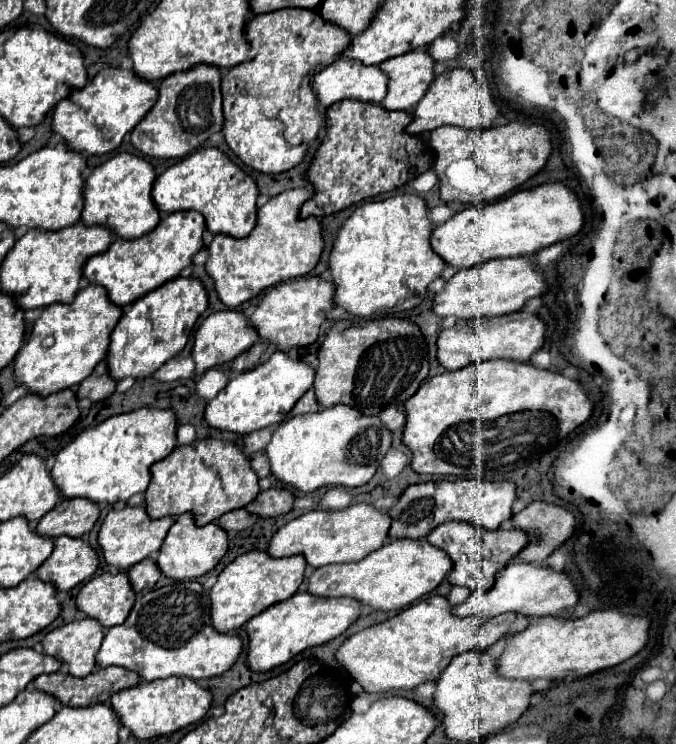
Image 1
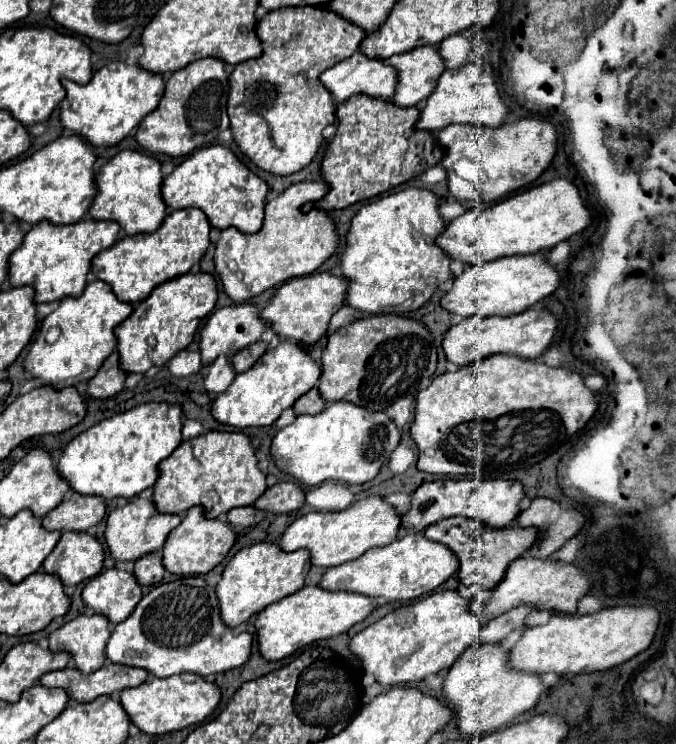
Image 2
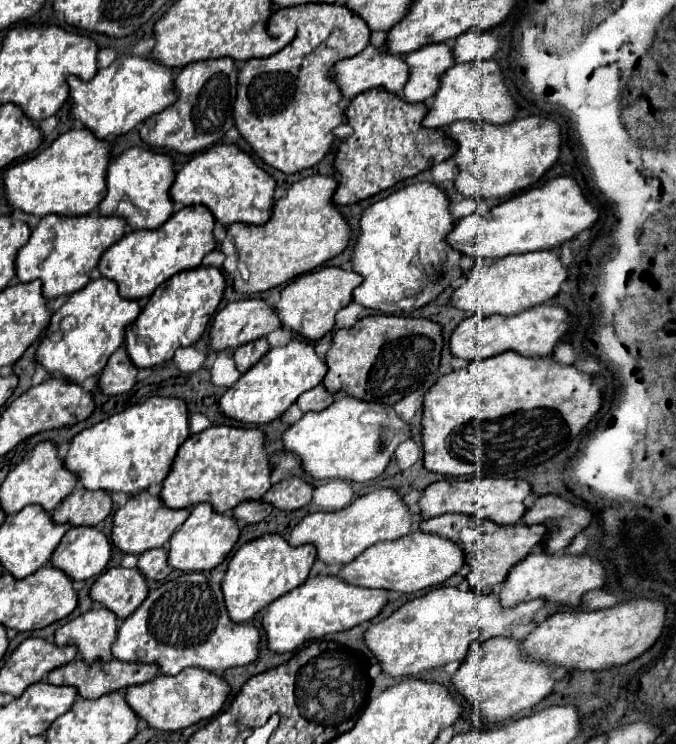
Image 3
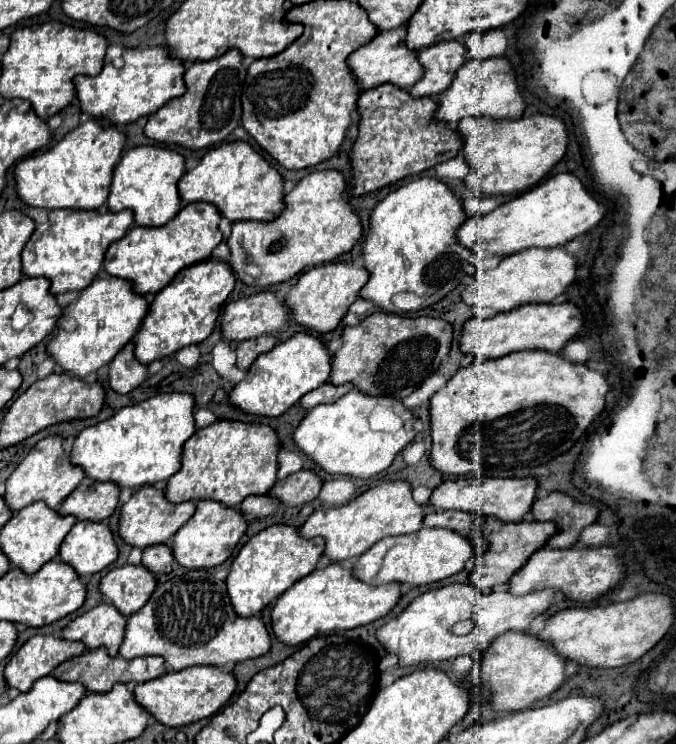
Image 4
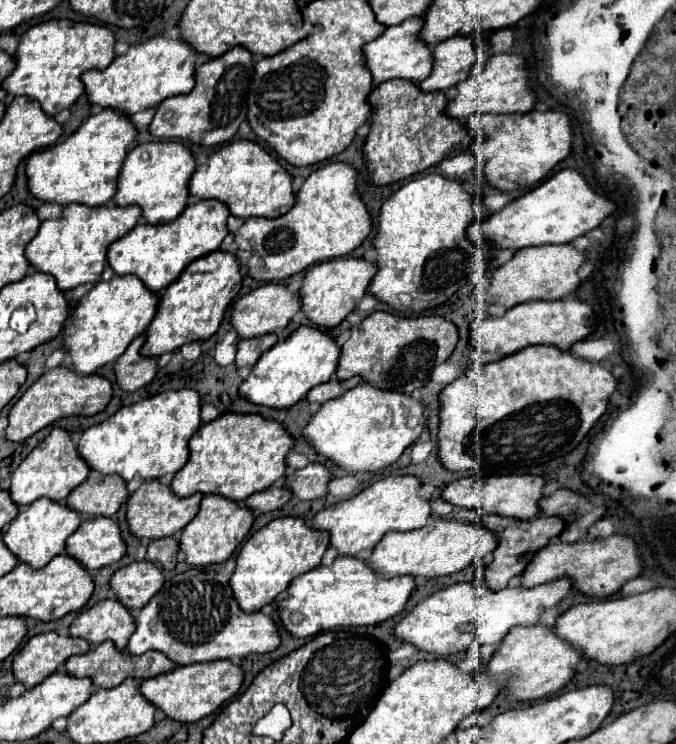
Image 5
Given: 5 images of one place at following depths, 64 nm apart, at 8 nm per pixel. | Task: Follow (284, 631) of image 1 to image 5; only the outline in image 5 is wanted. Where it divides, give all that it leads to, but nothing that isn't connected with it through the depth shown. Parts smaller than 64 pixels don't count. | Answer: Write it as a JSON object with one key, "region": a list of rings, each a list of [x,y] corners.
{"region":[[[338,556],[330,566],[312,568],[290,584],[288,596],[280,602],[280,618],[286,630],[298,638],[310,638],[342,626],[380,624],[400,614],[414,590],[414,576],[376,576],[376,572],[372,574],[372,570],[366,568],[366,560],[356,556]]]}

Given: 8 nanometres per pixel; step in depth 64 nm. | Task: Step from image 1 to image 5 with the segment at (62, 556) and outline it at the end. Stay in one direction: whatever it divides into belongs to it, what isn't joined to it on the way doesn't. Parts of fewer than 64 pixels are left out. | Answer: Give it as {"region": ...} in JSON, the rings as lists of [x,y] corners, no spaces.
{"region":[[[88,516],[68,538],[66,550],[88,570],[96,570],[118,562],[126,554],[126,542],[114,518]]]}

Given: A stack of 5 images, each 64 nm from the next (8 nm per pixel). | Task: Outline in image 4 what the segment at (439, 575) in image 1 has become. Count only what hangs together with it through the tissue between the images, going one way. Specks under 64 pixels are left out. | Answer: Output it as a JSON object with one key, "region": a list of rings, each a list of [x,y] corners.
{"region":[[[422,528],[416,534],[386,536],[380,542],[376,542],[354,564],[354,574],[368,584],[402,582],[402,584],[420,586],[460,572],[466,560],[474,554],[476,554],[476,544],[472,544],[468,536],[460,532],[452,532],[450,528]]]}

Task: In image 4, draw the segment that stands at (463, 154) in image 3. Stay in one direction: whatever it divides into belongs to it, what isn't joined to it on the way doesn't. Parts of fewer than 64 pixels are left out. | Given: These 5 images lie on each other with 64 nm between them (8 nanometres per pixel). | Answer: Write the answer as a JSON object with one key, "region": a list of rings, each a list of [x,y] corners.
{"region":[[[532,114],[532,116],[522,116],[518,120],[494,120],[494,118],[478,118],[478,116],[470,116],[460,120],[458,124],[458,132],[464,136],[464,158],[470,164],[470,172],[464,178],[466,186],[472,188],[478,194],[520,194],[526,192],[528,188],[536,186],[566,154],[566,146],[568,146],[568,134],[566,134],[566,124],[562,118],[558,116],[550,116],[550,114]]]}

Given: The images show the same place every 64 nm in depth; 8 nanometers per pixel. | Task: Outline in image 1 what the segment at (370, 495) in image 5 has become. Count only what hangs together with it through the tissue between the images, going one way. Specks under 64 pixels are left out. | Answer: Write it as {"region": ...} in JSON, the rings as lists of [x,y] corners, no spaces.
{"region":[[[360,502],[352,504],[344,510],[310,510],[296,520],[282,526],[268,548],[270,556],[294,556],[304,554],[306,562],[314,568],[328,566],[328,564],[342,564],[342,562],[356,562],[370,554],[372,550],[378,550],[388,542],[388,528],[392,526],[390,516],[372,504]]]}

